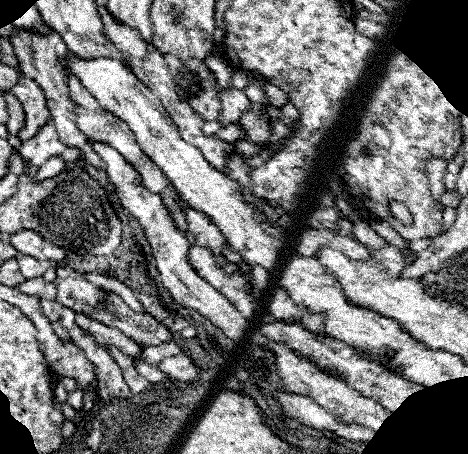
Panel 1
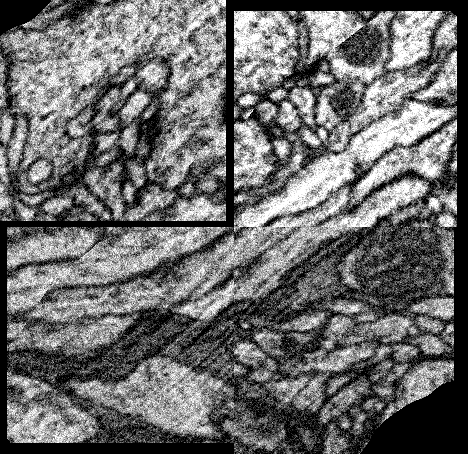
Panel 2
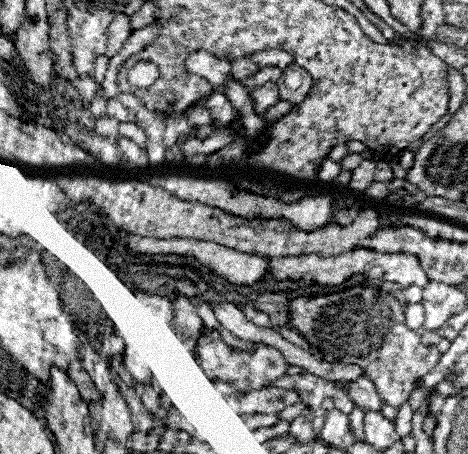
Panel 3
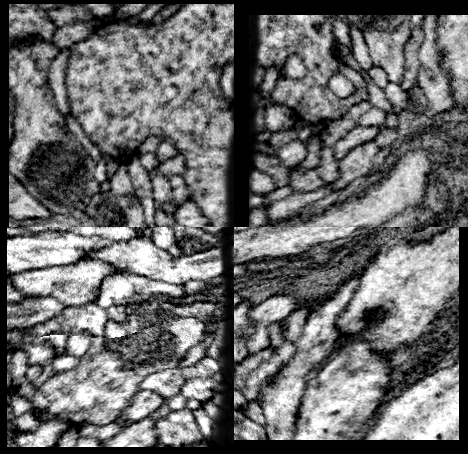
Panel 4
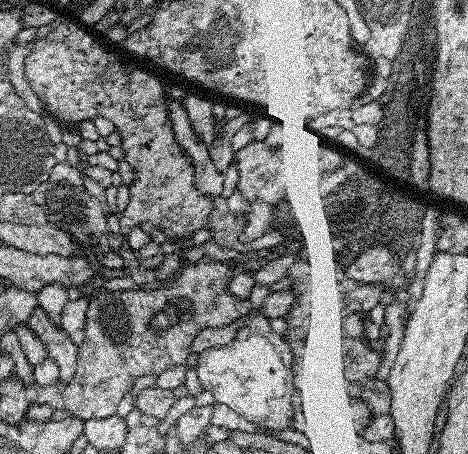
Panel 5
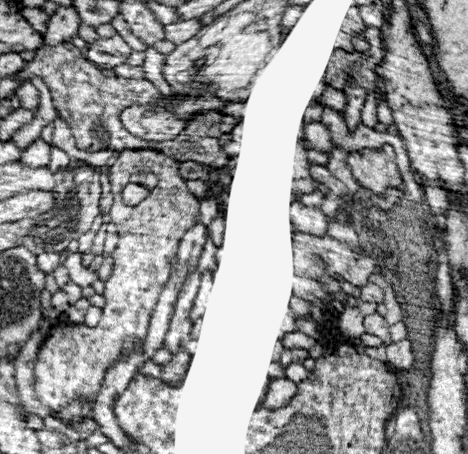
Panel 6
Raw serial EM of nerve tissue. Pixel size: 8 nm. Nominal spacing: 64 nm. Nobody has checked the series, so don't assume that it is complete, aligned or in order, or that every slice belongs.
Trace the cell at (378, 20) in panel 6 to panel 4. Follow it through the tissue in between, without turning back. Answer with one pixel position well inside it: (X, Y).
(254, 411)

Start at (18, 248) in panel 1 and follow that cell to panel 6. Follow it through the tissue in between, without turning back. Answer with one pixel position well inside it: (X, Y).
(62, 23)

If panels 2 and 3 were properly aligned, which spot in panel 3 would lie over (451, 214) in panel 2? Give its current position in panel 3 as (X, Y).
(423, 315)

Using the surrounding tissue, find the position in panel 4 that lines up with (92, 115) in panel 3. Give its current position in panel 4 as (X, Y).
(398, 118)

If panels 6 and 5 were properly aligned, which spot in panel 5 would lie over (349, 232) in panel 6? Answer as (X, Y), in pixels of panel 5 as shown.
(333, 202)

